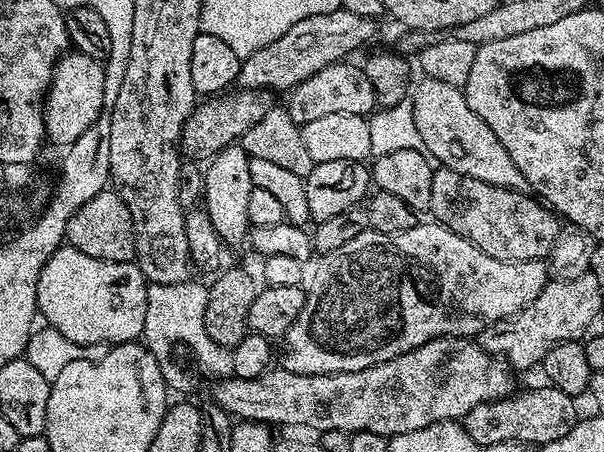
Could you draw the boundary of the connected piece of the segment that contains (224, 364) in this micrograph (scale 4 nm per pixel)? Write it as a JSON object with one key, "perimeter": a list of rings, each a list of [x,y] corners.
{"perimeter":[[[196,280],[180,282],[179,284],[150,285],[147,292],[147,320],[143,345],[155,355],[158,360],[166,360],[177,350],[177,345],[182,342],[193,353],[193,358],[209,374],[214,374],[214,379],[220,380],[232,375],[231,356],[232,349],[227,346],[215,344],[211,336],[207,336],[205,327],[205,313],[209,299],[209,286],[200,286]]]}

